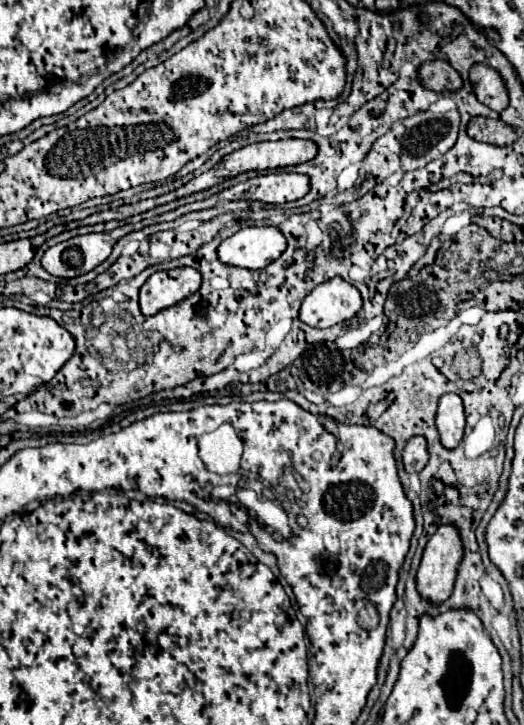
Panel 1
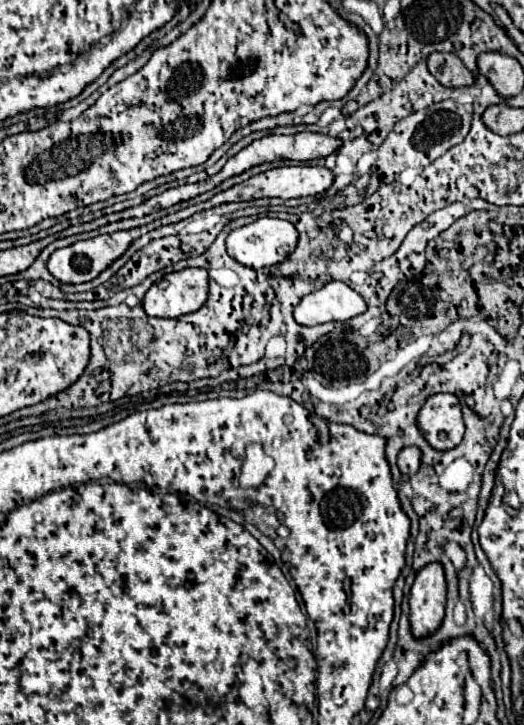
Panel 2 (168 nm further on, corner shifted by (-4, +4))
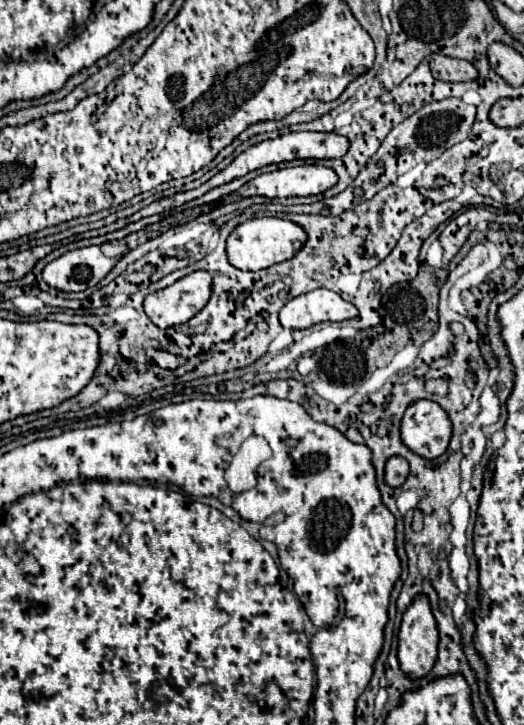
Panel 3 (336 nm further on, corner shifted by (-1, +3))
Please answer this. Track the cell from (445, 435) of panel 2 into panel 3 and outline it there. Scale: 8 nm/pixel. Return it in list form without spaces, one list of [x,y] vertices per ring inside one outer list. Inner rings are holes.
[[[431,400],[413,402],[401,418],[401,442],[425,460],[435,460],[447,450],[451,432],[445,410]]]

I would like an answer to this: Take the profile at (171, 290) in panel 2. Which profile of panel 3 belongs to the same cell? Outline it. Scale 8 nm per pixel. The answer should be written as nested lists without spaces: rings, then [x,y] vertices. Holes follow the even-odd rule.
[[[191,272],[169,288],[149,294],[145,298],[145,314],[159,328],[185,324],[205,308],[211,298],[211,288],[213,278],[209,272]]]

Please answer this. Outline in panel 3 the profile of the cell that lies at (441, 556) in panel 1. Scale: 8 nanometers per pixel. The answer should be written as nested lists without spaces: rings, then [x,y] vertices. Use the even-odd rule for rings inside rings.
[[[425,596],[415,602],[403,614],[399,630],[399,652],[397,660],[409,680],[427,676],[437,660],[439,632]]]

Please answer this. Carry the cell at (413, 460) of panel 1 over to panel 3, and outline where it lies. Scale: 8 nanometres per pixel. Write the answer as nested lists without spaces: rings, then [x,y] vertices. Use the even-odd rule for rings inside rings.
[[[393,456],[393,458],[387,460],[387,464],[385,464],[385,482],[387,482],[387,486],[399,488],[405,482],[407,474],[409,474],[409,464],[407,464],[405,458]]]

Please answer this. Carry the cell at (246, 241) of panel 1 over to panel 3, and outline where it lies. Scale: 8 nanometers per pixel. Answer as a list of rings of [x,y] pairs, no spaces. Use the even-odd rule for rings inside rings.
[[[255,218],[249,222],[239,224],[231,236],[227,238],[227,254],[229,262],[239,268],[239,270],[249,270],[257,272],[263,268],[269,268],[273,264],[291,260],[307,242],[307,232],[291,222],[291,220],[281,220],[281,218]]]

